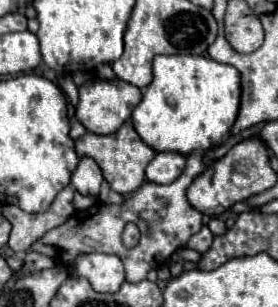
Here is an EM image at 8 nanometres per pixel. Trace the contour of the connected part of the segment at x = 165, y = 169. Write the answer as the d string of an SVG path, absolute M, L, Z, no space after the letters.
M156 153L156 157L146 167L146 179L152 183L168 185L182 173L186 157L180 153Z

